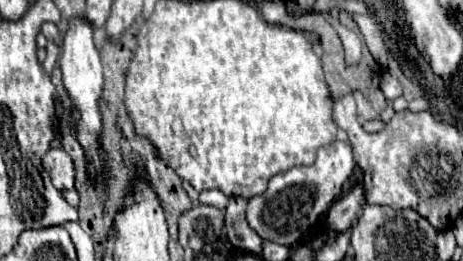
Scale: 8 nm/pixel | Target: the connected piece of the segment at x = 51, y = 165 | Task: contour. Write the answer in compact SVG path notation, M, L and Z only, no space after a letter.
M49 149L43 157L43 167L59 191L75 189L75 163L63 149Z

